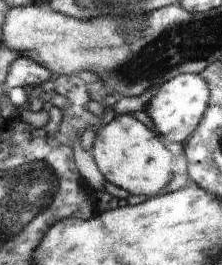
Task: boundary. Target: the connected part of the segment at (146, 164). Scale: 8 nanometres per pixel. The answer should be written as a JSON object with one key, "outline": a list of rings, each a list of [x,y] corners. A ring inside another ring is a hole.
{"outline":[[[132,114],[116,115],[98,133],[90,152],[93,154],[98,172],[110,183],[132,195],[158,195],[175,175],[172,165],[176,156],[168,151],[158,134],[136,120]]]}

